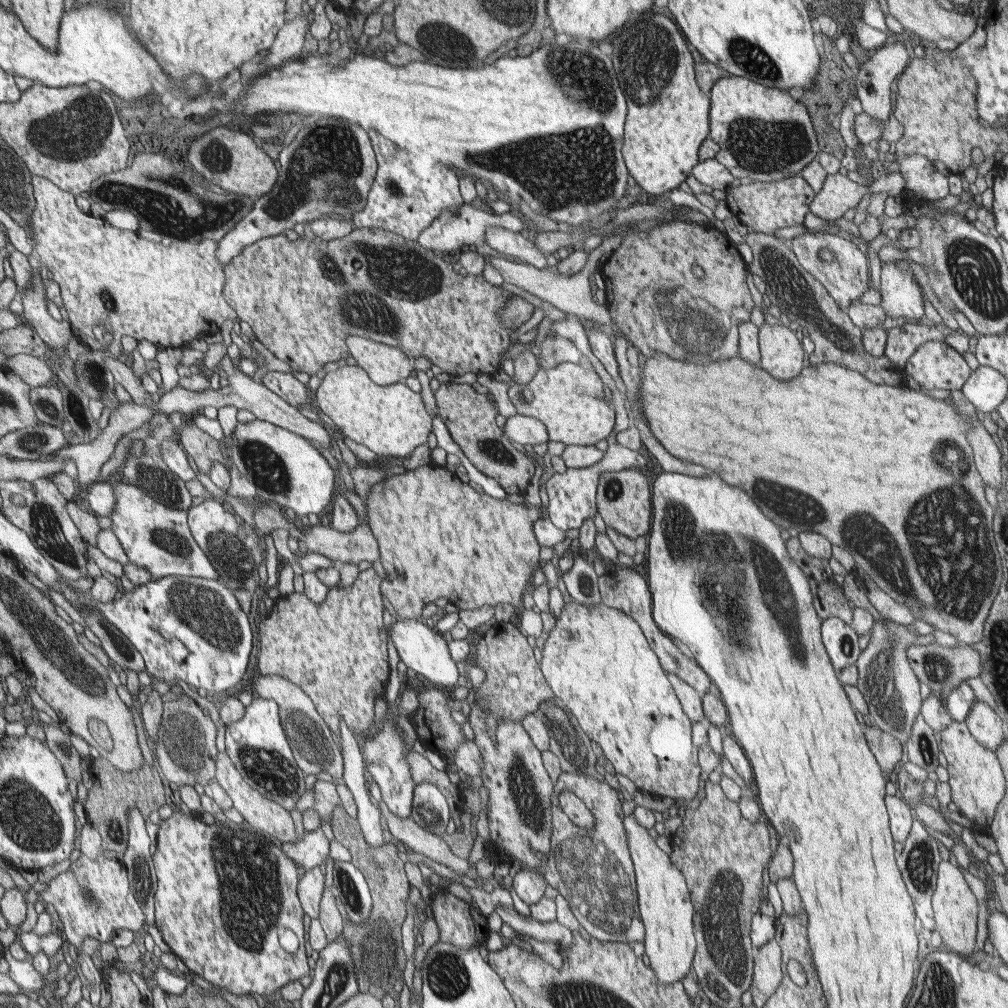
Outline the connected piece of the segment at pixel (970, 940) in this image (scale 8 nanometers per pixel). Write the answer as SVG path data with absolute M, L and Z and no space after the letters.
M941 861L938 868L936 889L932 900L935 930L939 932L943 946L960 954L972 954L976 946L976 924L978 924L978 902L959 868L950 861Z

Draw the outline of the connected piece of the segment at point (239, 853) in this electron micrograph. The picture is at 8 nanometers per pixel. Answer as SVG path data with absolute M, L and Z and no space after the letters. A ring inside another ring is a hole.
M176 810L168 820L161 820L158 827L156 838L156 852L153 856L153 863L156 872L157 891L155 892L155 924L162 933L164 942L170 947L171 952L180 957L190 971L195 972L198 976L204 978L204 981L211 982L214 986L225 988L232 994L242 996L243 994L274 994L277 990L287 986L294 980L298 981L302 976L308 976L310 964L306 958L306 948L304 942L304 912L296 896L296 884L298 884L298 872L294 866L294 860L288 854L284 853L283 846L268 837L259 834L249 827L237 827L234 825L221 824L219 822L208 826L204 824L199 817L187 818ZM286 929L292 930L299 938L300 946L295 954L290 954L282 948L280 944L280 934Z

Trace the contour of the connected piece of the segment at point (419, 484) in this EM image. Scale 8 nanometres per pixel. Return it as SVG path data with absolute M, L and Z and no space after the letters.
M420 466L412 471L406 471L404 474L392 476L376 483L370 488L368 497L368 517L370 528L379 544L379 560L382 562L387 573L387 582L382 584L383 593L390 600L392 608L398 614L400 619L420 620L424 607L428 602L434 602L438 598L447 598L450 603L463 610L476 610L484 605L496 607L500 604L510 604L518 610L524 605L524 593L530 592L534 588L533 580L536 580L536 572L546 563L544 560L544 545L539 544L539 540L532 529L532 524L538 518L547 518L549 508L541 506L540 508L528 504L514 504L506 499L496 499L484 492L480 488L472 488L472 484L464 483L456 472L449 472L443 466Z

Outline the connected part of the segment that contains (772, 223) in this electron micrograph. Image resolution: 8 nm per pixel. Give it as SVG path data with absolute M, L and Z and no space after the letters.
M800 174L776 182L753 181L746 184L737 182L726 191L726 201L732 216L737 217L746 226L752 226L755 232L767 235L774 234L776 229L803 224L804 216L811 212L810 203L816 195Z

